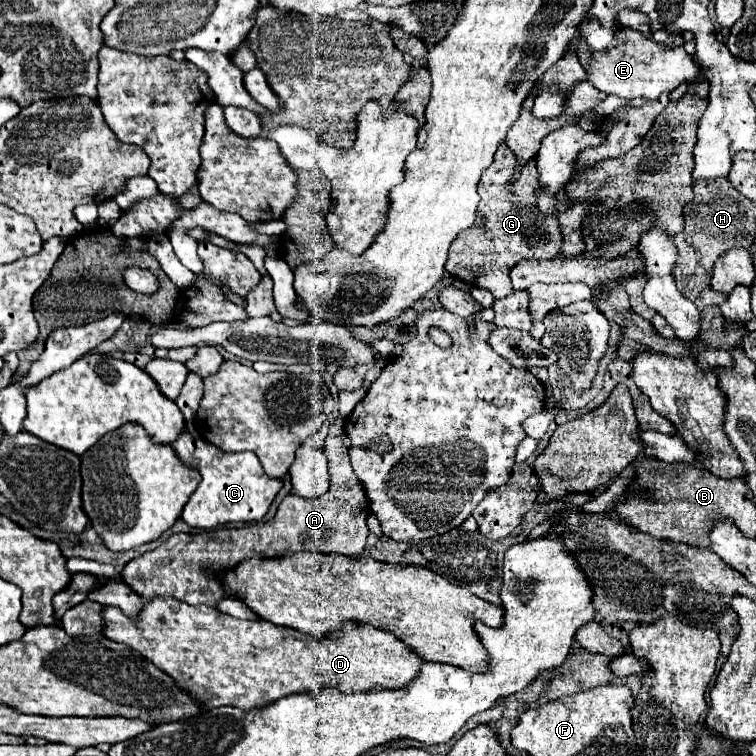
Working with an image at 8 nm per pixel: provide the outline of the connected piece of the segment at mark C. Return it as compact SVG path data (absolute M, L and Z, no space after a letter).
M187 428L172 446L181 461L189 467L197 468L203 478L181 514L181 518L189 526L209 530L231 522L259 522L267 514L275 494L283 486L281 480L267 478L255 454L249 454L247 450L233 454L221 452L211 442L205 442L205 438L193 438Z

